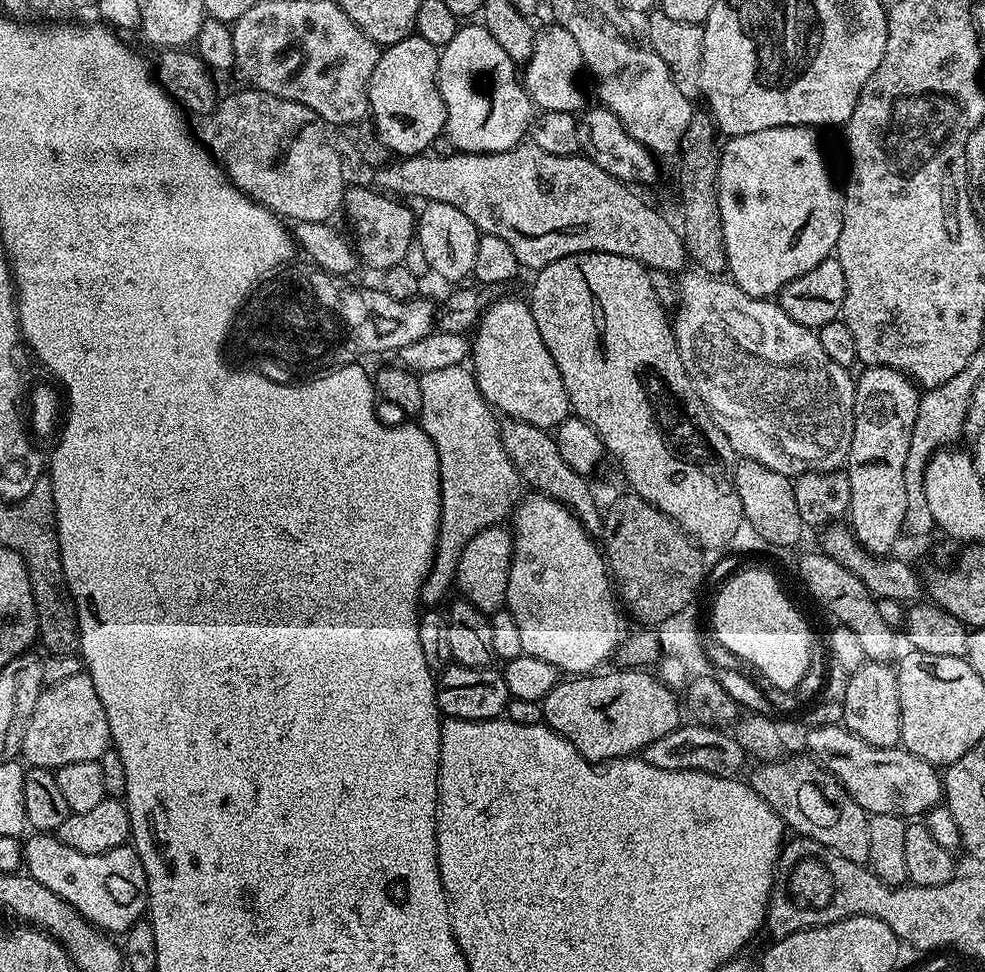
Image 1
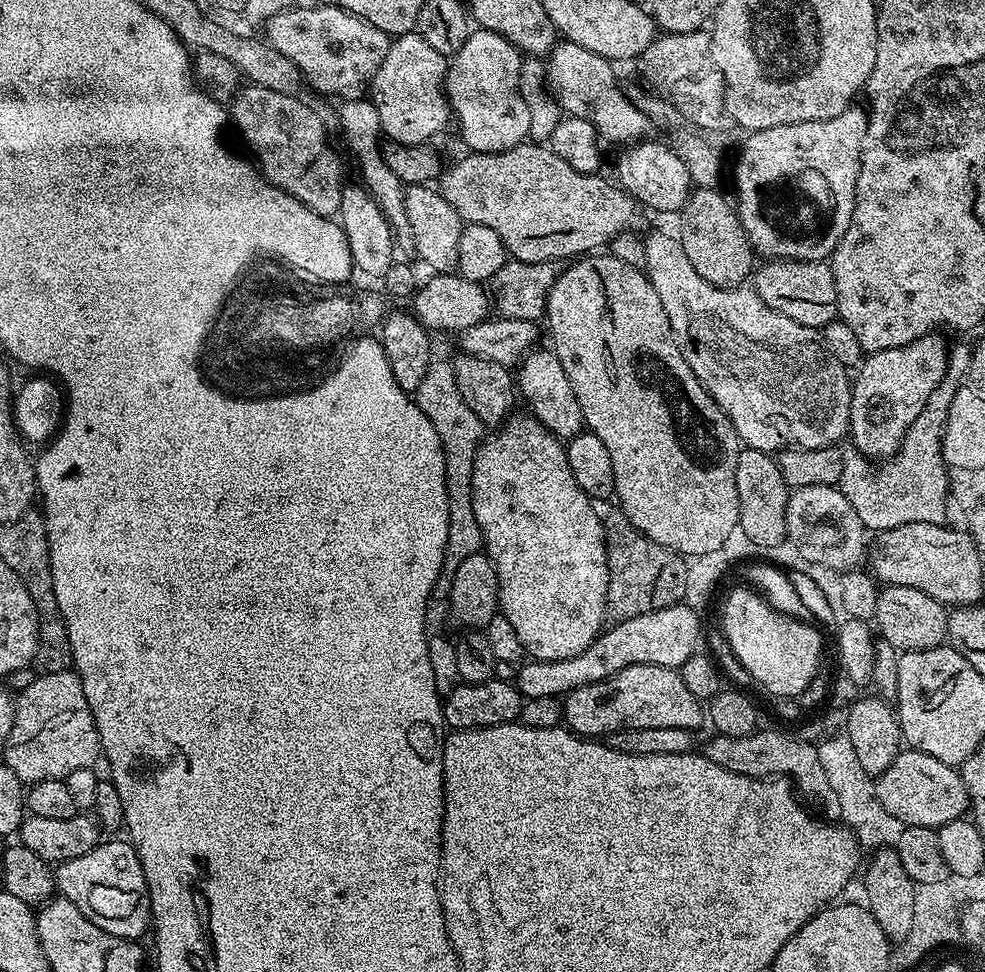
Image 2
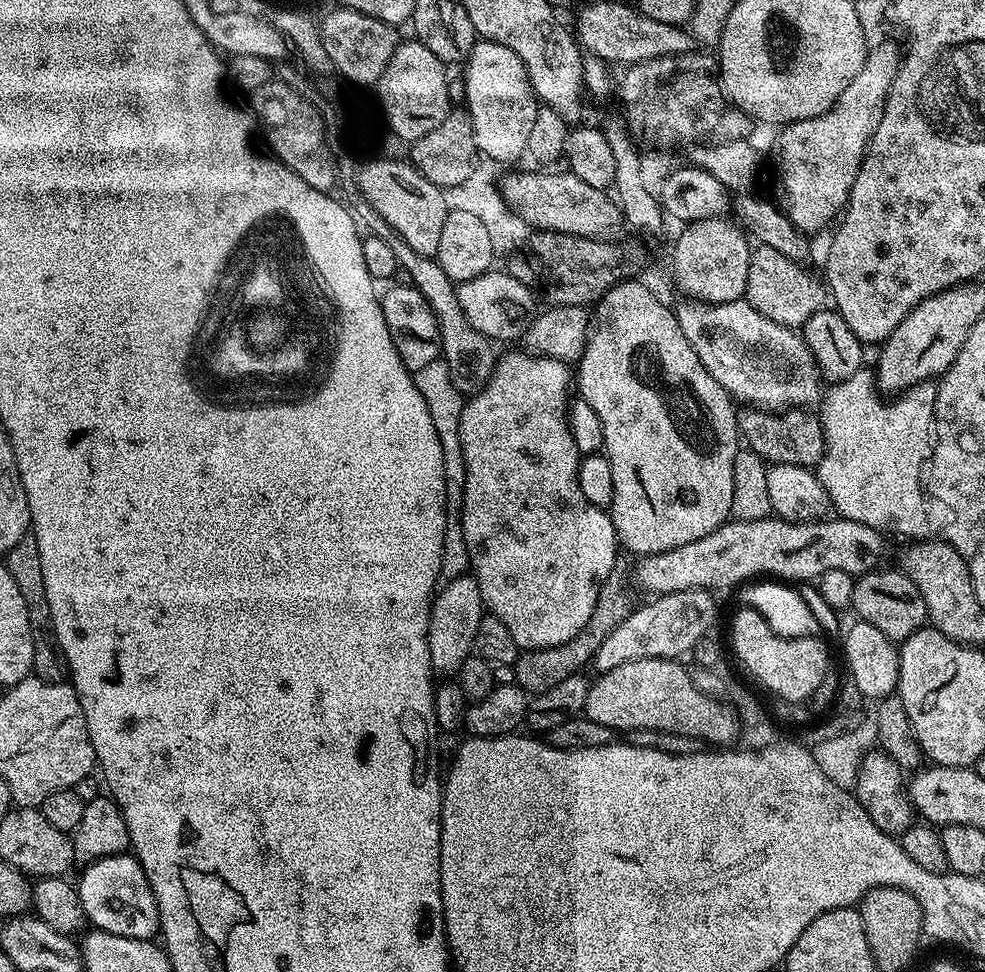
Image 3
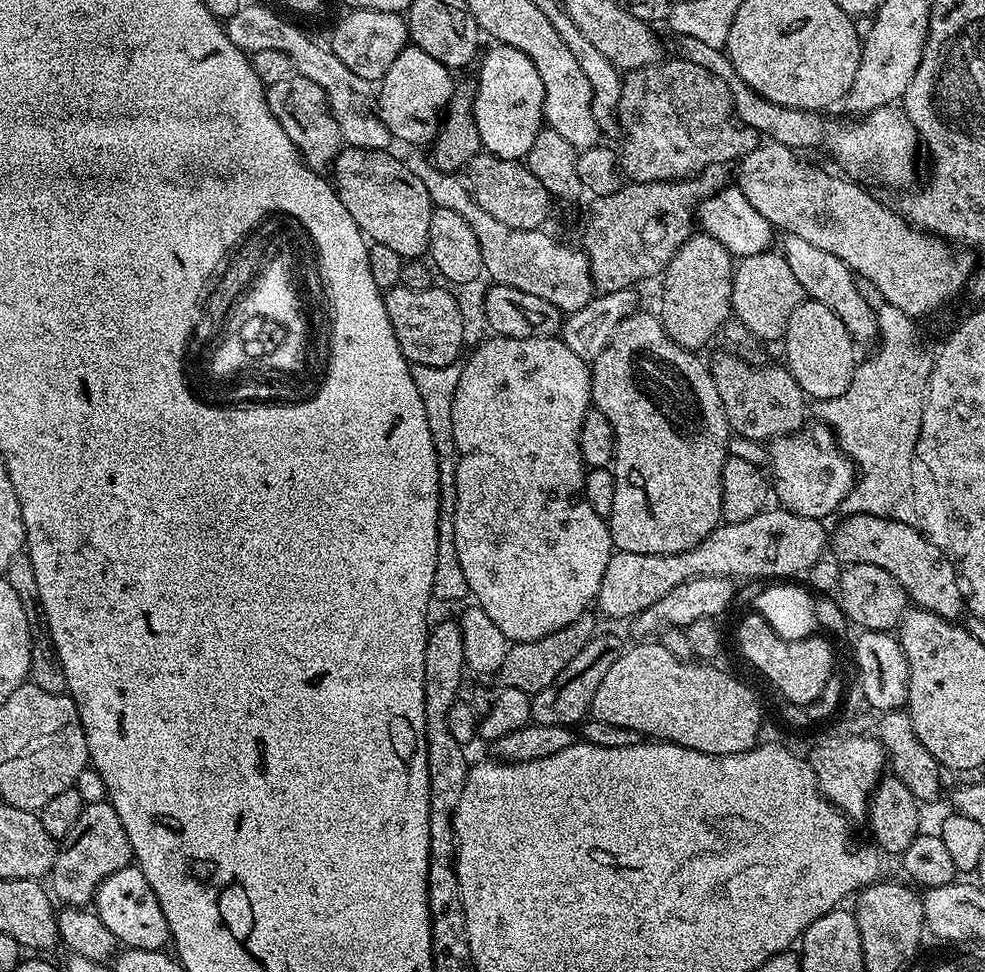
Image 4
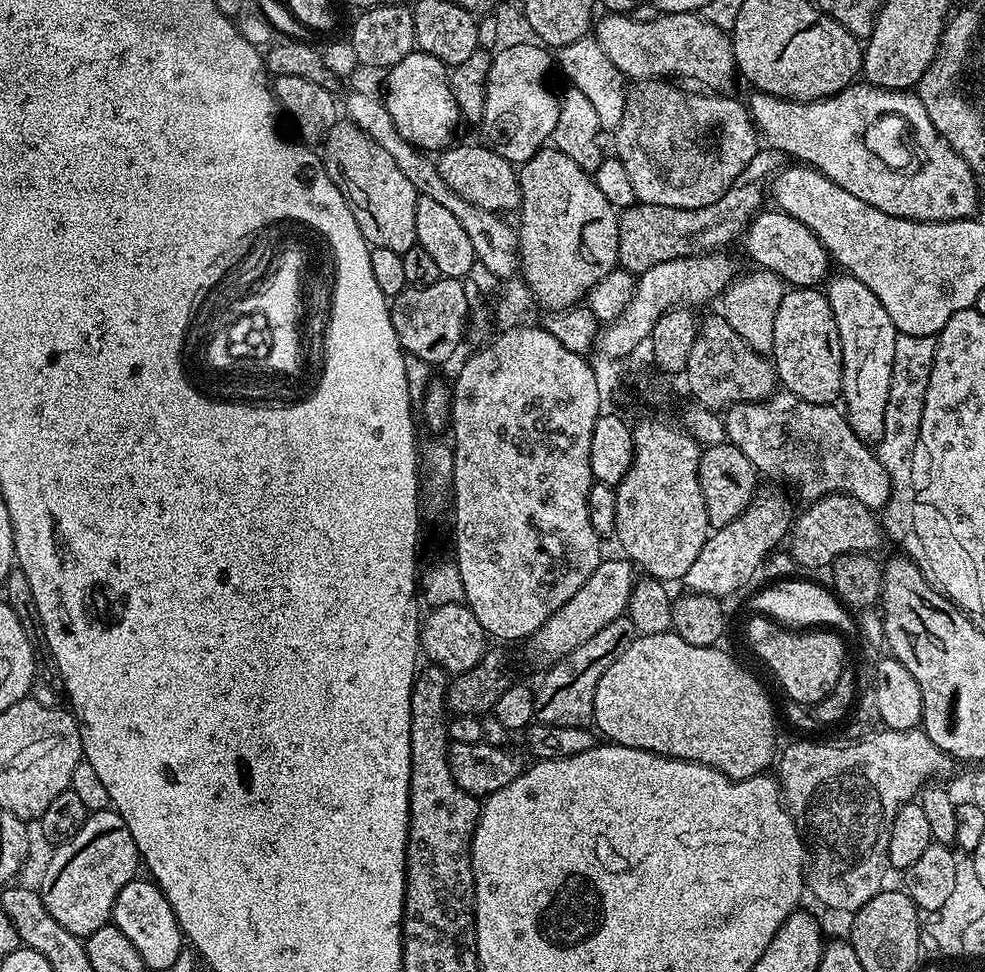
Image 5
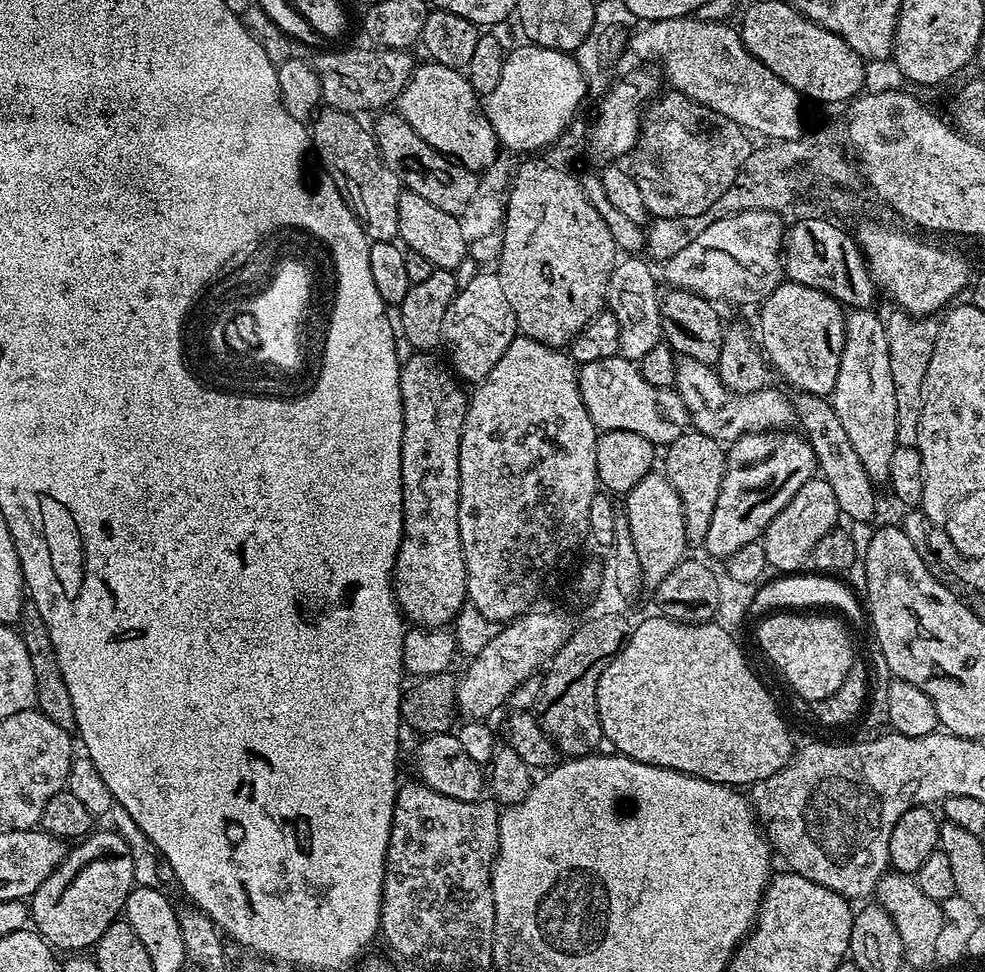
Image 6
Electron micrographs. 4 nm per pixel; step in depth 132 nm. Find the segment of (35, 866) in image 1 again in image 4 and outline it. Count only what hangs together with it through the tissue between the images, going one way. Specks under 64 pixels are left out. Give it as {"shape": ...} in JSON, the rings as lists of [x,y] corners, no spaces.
{"shape":[[[129,866],[110,874],[110,878],[106,878],[106,882],[102,882],[102,886],[98,886],[94,911],[97,916],[102,918],[102,922],[106,922],[106,930],[110,930],[110,934],[114,934],[116,941],[124,948],[158,952],[169,947],[170,937],[166,914],[162,914],[162,906],[158,906],[158,898],[154,894],[154,890],[150,890],[150,882],[146,882],[142,870],[138,867]]]}

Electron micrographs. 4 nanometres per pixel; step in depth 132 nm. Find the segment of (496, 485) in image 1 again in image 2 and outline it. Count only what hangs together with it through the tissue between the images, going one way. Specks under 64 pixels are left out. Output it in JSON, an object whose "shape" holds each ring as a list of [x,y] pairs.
{"shape":[[[437,359],[429,363],[422,382],[418,382],[414,399],[416,405],[430,418],[430,426],[438,430],[438,438],[442,442],[444,461],[446,462],[446,498],[448,499],[448,533],[446,534],[447,546],[444,547],[444,561],[442,570],[432,587],[432,600],[447,601],[450,590],[454,586],[454,574],[458,565],[470,554],[481,551],[484,535],[478,526],[478,518],[474,518],[472,505],[472,475],[474,474],[474,458],[480,448],[480,441],[486,435],[485,425],[480,423],[478,414],[462,402],[462,394],[458,394],[458,382],[454,382],[454,370],[447,359]]]}

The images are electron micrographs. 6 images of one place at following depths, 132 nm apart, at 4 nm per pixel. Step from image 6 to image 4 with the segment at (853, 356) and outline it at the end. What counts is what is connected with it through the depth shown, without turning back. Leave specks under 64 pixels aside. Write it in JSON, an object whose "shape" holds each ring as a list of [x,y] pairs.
{"shape":[[[785,235],[783,239],[782,255],[790,265],[794,278],[798,278],[798,286],[804,288],[807,299],[822,302],[822,306],[830,306],[830,310],[834,310],[834,314],[842,318],[846,330],[850,330],[857,345],[864,346],[867,340],[875,341],[878,336],[876,308],[868,305],[867,298],[860,293],[861,285],[856,273],[848,269],[842,258],[834,258],[834,254],[829,254],[819,246],[813,246],[803,238]]]}

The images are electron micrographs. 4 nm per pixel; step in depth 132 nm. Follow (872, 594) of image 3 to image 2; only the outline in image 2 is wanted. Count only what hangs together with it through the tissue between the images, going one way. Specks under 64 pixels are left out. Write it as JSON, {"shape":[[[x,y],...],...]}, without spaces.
{"shape":[[[914,586],[881,587],[877,594],[877,608],[874,628],[879,639],[890,642],[897,653],[917,652],[927,648],[938,648],[945,643],[948,634],[949,609],[940,604],[930,594],[914,590]]]}

